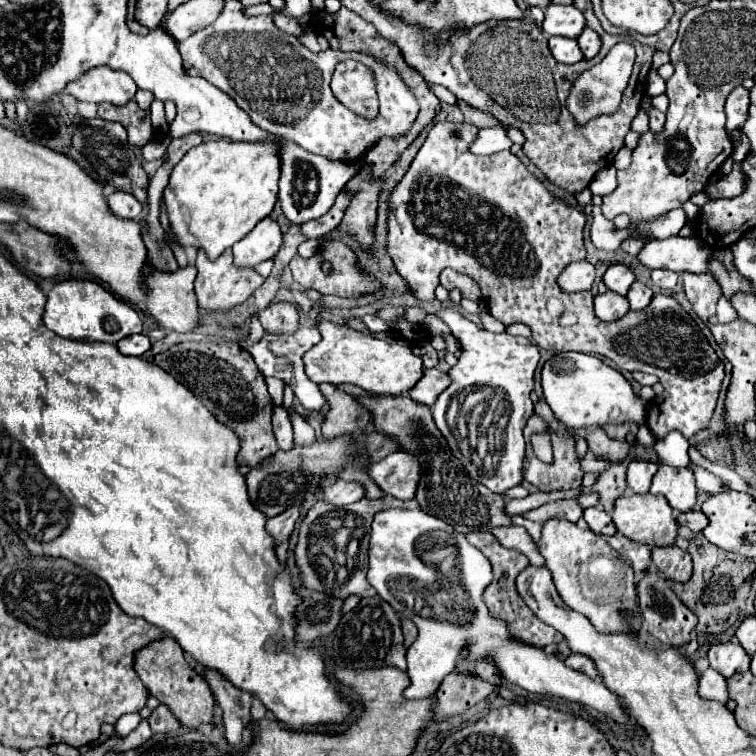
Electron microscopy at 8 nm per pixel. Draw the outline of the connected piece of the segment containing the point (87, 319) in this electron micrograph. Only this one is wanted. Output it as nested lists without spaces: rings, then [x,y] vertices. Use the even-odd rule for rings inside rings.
[[[63,280],[53,286],[53,290],[47,294],[47,306],[43,314],[43,322],[49,330],[59,334],[61,338],[69,340],[81,340],[81,342],[109,342],[117,344],[121,354],[129,356],[143,356],[149,348],[151,342],[145,334],[141,332],[141,318],[135,312],[133,306],[123,302],[121,298],[113,296],[107,288],[97,284],[95,280]],[[135,334],[135,336],[131,336]],[[129,336],[129,338],[127,338]]]

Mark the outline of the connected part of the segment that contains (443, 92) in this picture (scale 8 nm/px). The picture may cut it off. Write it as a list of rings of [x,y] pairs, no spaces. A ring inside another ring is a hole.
[[[427,82],[427,84],[429,84],[429,88],[431,88],[431,90],[435,90],[435,96],[437,96],[439,100],[443,100],[445,104],[457,106],[457,98],[455,98],[447,88],[443,88],[443,86],[439,86],[439,84],[431,84],[431,82]]]

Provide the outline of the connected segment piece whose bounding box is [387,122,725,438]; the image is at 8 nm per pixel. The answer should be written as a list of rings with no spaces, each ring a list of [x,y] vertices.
[[[465,122],[433,124],[405,178],[391,194],[387,250],[393,256],[401,278],[407,280],[413,296],[419,302],[431,302],[435,298],[437,276],[443,268],[453,268],[459,274],[471,276],[481,288],[487,312],[505,326],[515,322],[529,326],[531,338],[539,348],[555,352],[577,350],[605,358],[617,368],[625,368],[629,372],[647,372],[659,376],[665,390],[663,394],[655,396],[647,407],[647,426],[657,438],[663,438],[671,430],[679,430],[685,438],[691,438],[703,430],[715,408],[725,372],[709,340],[701,334],[697,322],[677,304],[675,298],[663,294],[655,296],[647,310],[629,310],[615,322],[603,322],[593,312],[591,292],[563,292],[563,288],[557,284],[559,274],[573,260],[585,258],[583,212],[555,200],[509,150],[491,156],[473,156],[469,152],[469,144],[475,140],[475,136],[477,128]]]

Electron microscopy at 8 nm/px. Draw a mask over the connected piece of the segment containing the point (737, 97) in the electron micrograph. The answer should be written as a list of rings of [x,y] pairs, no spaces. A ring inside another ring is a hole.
[[[737,86],[727,98],[727,118],[729,120],[726,122],[728,138],[735,146],[739,144],[739,140],[732,135],[732,132],[747,120],[747,108],[749,108],[749,90],[745,86]]]

